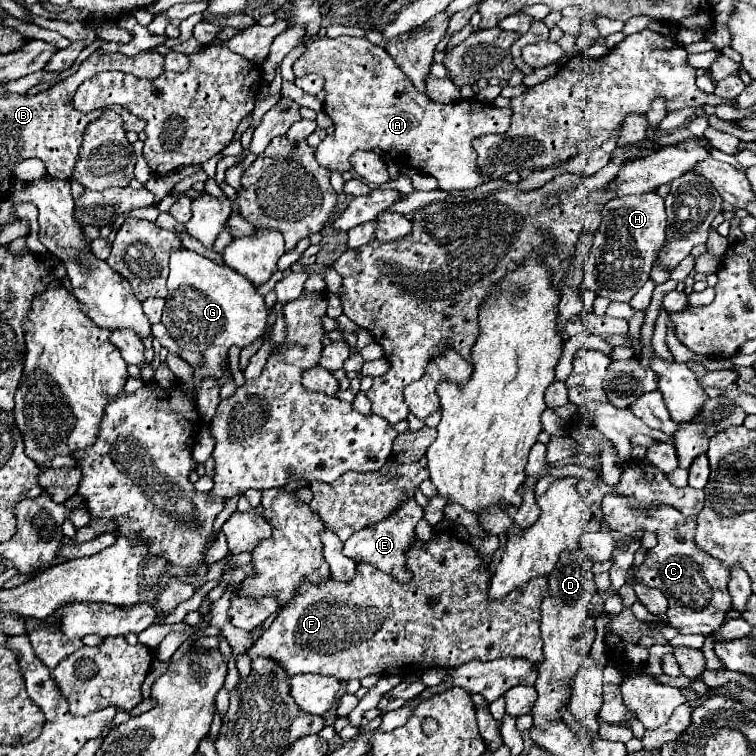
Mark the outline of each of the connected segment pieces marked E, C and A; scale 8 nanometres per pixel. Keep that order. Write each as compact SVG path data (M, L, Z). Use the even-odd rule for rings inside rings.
M408 499L404 503L402 509L398 509L388 521L382 521L382 523L376 523L376 525L370 525L368 529L362 529L358 533L354 533L346 543L344 543L344 555L354 559L356 563L360 561L366 561L366 563L372 563L374 567L378 567L380 571L392 575L396 581L404 581L408 583L412 579L412 573L408 571L408 565L406 565L406 551L412 547L414 543L414 529L418 525L418 521L424 517L424 509L414 501L414 499Z
M616 493L604 495L602 513L610 529L650 529L658 533L658 545L646 553L644 563L638 567L638 581L648 587L658 587L668 597L668 623L680 633L716 633L732 609L732 597L728 597L726 587L730 569L722 561L708 557L708 553L696 545L696 518L686 517L670 505L654 505L640 511L632 497Z
M318 37L312 41L312 45L306 45L306 51L294 61L292 65L296 77L304 77L308 73L316 73L324 77L324 113L334 121L334 133L326 137L316 147L316 161L324 165L330 171L350 171L350 157L356 151L384 151L392 157L396 157L396 163L400 167L416 169L420 173L428 173L438 179L440 189L446 191L462 191L462 189L474 189L482 183L488 183L490 179L480 173L478 169L478 155L472 149L472 141L480 135L488 133L506 133L510 127L512 109L496 109L488 103L480 103L478 99L462 99L452 105L436 103L424 97L422 93L416 93L416 87L404 73L400 73L400 67L388 57L388 53L372 45L368 39L356 39L356 37Z

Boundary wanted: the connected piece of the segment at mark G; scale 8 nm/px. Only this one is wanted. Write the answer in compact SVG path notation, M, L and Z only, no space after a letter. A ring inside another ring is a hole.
M172 249L162 323L180 349L204 351L210 345L246 347L254 339L268 335L266 315L268 309L262 295L258 295L256 287L242 273L190 249Z

